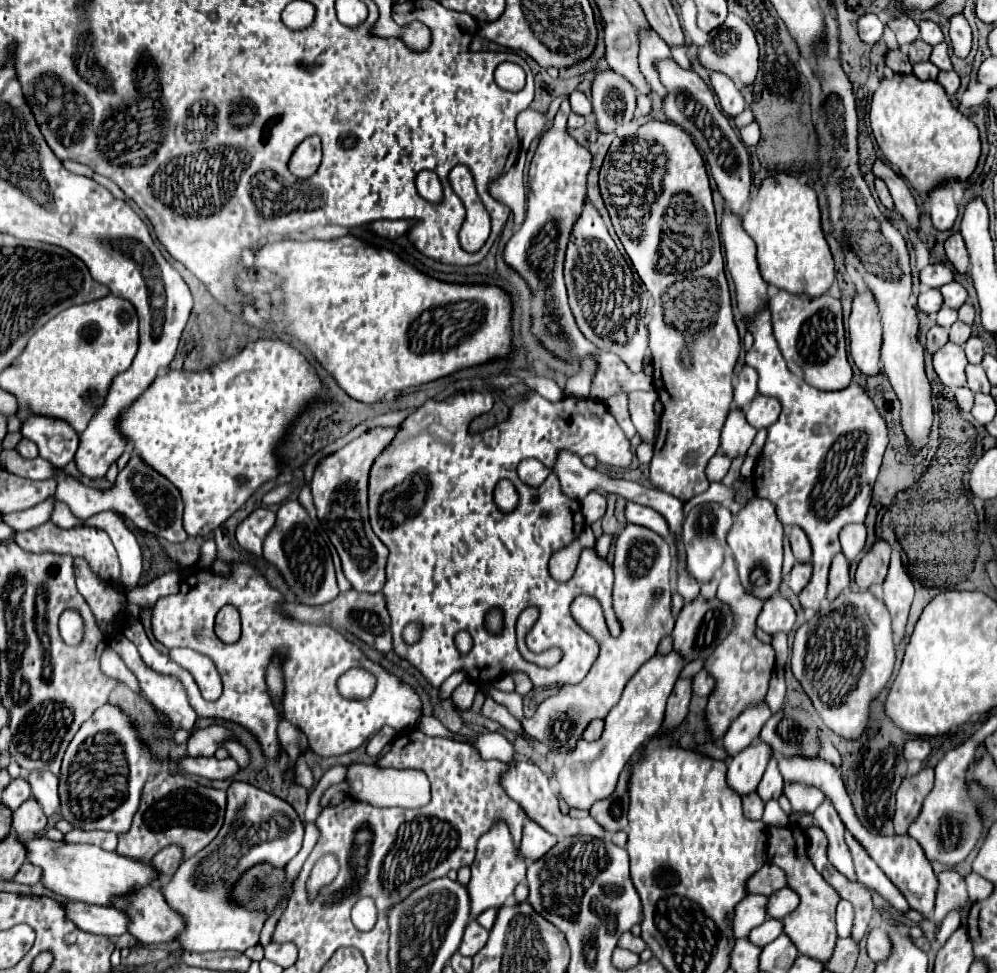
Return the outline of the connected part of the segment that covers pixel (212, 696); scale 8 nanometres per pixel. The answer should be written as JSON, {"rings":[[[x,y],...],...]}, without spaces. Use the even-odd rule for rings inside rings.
{"rings":[[[172,648],[169,657],[177,665],[191,671],[204,699],[215,701],[221,696],[223,690],[221,677],[209,657],[195,653],[189,648]]]}

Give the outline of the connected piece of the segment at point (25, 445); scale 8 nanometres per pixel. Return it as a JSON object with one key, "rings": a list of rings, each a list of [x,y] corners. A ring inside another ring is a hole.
{"rings":[[[21,439],[19,445],[17,445],[17,451],[19,451],[23,457],[27,457],[27,459],[33,459],[33,457],[39,455],[39,453],[37,453],[37,445],[35,445],[33,441],[29,441],[29,439]]]}

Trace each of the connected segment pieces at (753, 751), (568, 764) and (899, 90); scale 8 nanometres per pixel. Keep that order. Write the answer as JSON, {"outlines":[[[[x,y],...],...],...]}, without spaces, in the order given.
{"outlines":[[[[757,741],[745,751],[739,751],[727,769],[727,783],[731,789],[735,789],[739,795],[753,793],[761,781],[761,775],[773,757],[773,751],[769,751],[769,743]]],[[[675,651],[669,655],[651,657],[627,683],[617,707],[609,711],[609,717],[605,717],[605,731],[601,739],[593,743],[579,739],[577,747],[565,755],[563,767],[557,767],[553,777],[559,781],[559,797],[567,803],[567,807],[589,809],[597,799],[605,799],[613,793],[619,773],[631,759],[633,751],[637,751],[651,735],[659,731],[667,697],[683,665],[683,659]]],[[[913,73],[909,75],[897,75],[883,77],[879,89],[873,93],[871,99],[871,129],[873,137],[887,157],[887,161],[913,185],[913,189],[919,195],[925,195],[935,185],[939,185],[945,179],[967,179],[977,165],[977,159],[981,155],[981,141],[979,131],[973,121],[969,121],[963,113],[959,113],[953,103],[949,101],[945,89],[933,81],[933,79],[919,79]]]]}

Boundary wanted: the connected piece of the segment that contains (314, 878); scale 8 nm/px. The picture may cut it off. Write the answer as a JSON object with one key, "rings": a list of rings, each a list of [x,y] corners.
{"rings":[[[325,855],[323,859],[317,861],[317,865],[313,867],[313,873],[311,873],[309,881],[307,881],[307,891],[309,891],[311,897],[313,897],[323,885],[327,885],[327,883],[331,883],[331,881],[335,879],[337,867],[339,867],[339,865],[337,865],[337,859],[335,859],[333,855]]]}

